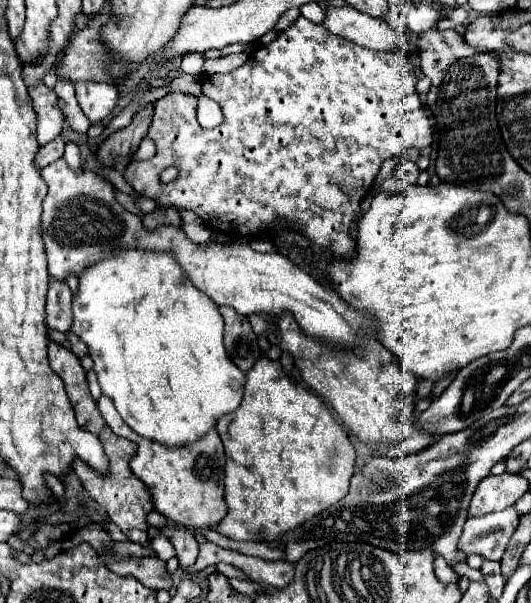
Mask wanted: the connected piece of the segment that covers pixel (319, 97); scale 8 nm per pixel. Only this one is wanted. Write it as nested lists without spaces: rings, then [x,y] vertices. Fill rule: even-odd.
[[[298,17],[288,29],[284,29],[282,33],[278,33],[278,37],[268,43],[268,45],[260,45],[258,49],[254,49],[250,53],[250,59],[238,67],[236,71],[226,74],[204,75],[202,77],[202,91],[204,95],[212,97],[224,113],[224,121],[206,131],[200,127],[200,123],[196,121],[196,107],[198,107],[198,99],[194,95],[182,95],[182,93],[168,93],[166,97],[158,99],[156,107],[154,107],[154,119],[148,131],[148,137],[156,143],[156,155],[148,161],[132,161],[126,171],[124,171],[124,179],[128,181],[128,185],[148,197],[154,199],[158,203],[158,207],[176,207],[176,209],[188,209],[194,211],[204,223],[208,223],[208,229],[212,229],[214,233],[222,233],[222,235],[242,235],[242,237],[256,237],[258,233],[262,233],[264,229],[272,227],[274,221],[282,221],[288,223],[288,227],[296,229],[300,235],[308,237],[310,241],[310,249],[314,253],[322,253],[328,251],[328,255],[332,259],[354,259],[358,253],[356,241],[352,241],[352,219],[358,219],[360,213],[360,201],[366,197],[368,187],[372,189],[374,179],[382,167],[382,163],[394,155],[404,155],[408,149],[424,149],[432,143],[432,129],[430,129],[430,121],[422,111],[422,101],[420,95],[416,91],[416,75],[408,69],[406,65],[406,57],[402,51],[372,51],[368,53],[368,49],[362,49],[338,35],[330,35],[324,27],[308,21],[306,17]],[[176,165],[178,167],[178,179],[172,183],[162,183],[160,181],[160,173],[170,167]]]

